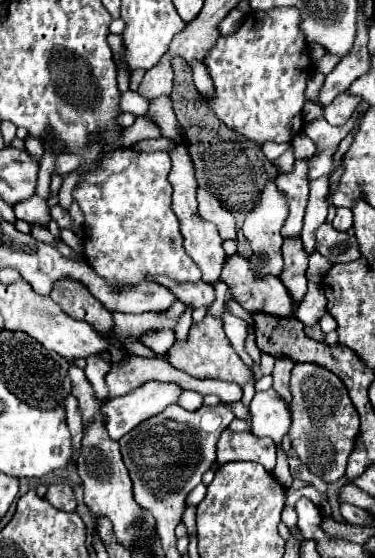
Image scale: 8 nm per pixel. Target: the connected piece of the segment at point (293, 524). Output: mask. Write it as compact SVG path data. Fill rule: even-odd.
M286 505L282 511L281 519L288 529L302 542L304 538L297 529L297 513L295 509Z

